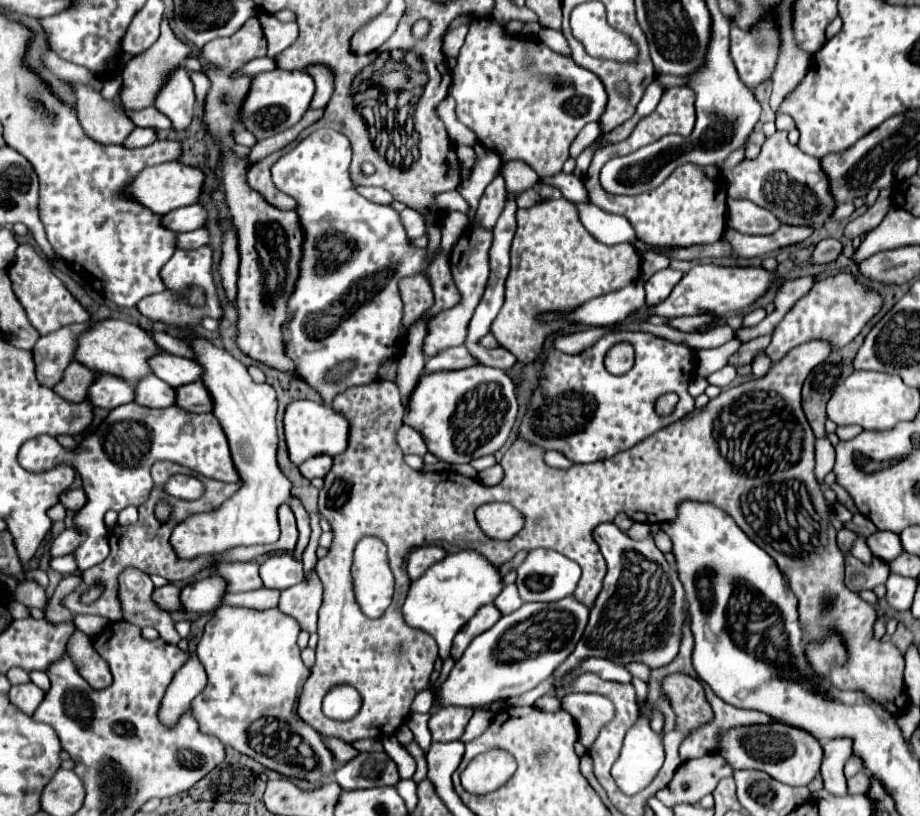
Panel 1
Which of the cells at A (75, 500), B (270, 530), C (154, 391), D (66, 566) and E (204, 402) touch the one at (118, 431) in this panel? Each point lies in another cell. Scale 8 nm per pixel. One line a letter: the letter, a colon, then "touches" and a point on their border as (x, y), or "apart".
A: touches (85, 502)
B: touches (228, 445)
C: touches (152, 407)
D: touches (75, 561)
E: touches (191, 411)

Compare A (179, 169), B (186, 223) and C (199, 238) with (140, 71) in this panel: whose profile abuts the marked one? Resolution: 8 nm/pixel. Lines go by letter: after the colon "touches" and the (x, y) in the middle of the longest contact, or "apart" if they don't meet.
A: apart
B: apart
C: apart

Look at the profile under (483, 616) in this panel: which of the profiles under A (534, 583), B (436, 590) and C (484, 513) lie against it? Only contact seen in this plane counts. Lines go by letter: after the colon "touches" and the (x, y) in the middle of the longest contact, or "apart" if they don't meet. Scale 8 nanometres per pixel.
A: apart
B: touches (466, 623)
C: apart

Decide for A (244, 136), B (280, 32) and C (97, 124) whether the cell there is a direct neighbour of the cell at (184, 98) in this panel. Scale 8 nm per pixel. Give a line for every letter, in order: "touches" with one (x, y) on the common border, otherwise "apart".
A: apart
B: apart
C: apart

